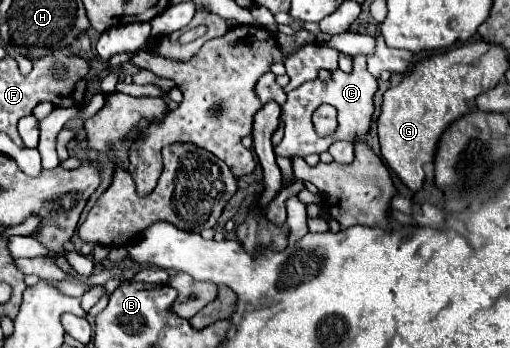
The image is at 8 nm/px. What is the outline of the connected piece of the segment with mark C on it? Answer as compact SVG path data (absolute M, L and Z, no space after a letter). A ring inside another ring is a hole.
M356 55L352 57L354 67L352 73L344 73L340 69L330 71L330 79L322 81L322 79L314 79L308 81L304 85L300 85L298 89L288 93L288 101L281 106L280 118L284 121L284 129L286 135L283 136L282 143L278 147L274 147L276 155L284 155L284 157L294 157L294 155L310 155L310 153L322 153L330 147L330 143L334 141L352 141L354 137L364 139L370 131L370 121L372 121L372 113L374 113L374 105L372 105L372 97L378 89L378 81L374 75L370 75L366 71L366 57L364 55ZM328 103L338 111L338 127L332 135L328 137L320 137L314 131L314 123L312 123L312 113L322 105Z

